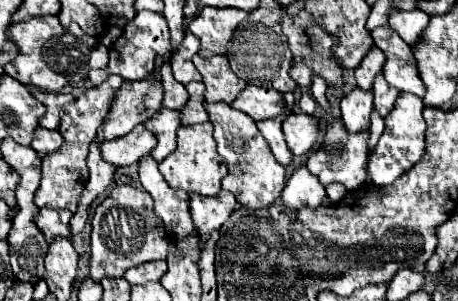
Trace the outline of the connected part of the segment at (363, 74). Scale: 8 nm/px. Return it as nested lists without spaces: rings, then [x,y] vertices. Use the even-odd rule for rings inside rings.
[[[374,46],[374,50],[370,50],[370,54],[366,54],[366,58],[362,60],[362,64],[356,68],[354,76],[356,76],[356,84],[362,90],[372,90],[372,82],[374,78],[382,72],[384,66],[384,54]]]

